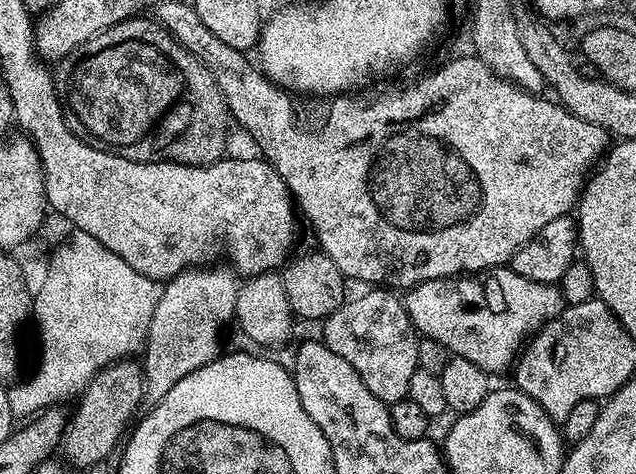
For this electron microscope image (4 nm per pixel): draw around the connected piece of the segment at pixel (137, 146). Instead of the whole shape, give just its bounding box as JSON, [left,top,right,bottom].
[74,32,231,165]

